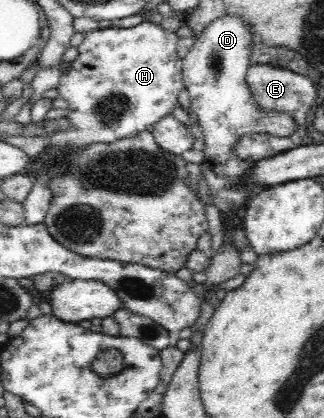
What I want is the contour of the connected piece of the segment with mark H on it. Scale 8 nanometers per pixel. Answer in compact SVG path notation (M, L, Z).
M146 17L140 24L129 28L116 28L109 24L85 34L84 42L78 47L78 57L71 62L69 70L60 74L56 94L68 103L69 121L67 130L54 132L47 140L49 149L67 147L82 149L94 143L112 143L124 137L134 137L146 131L162 117L170 115L178 104L179 95L184 87L183 59L176 52L179 37L174 32L150 22Z

